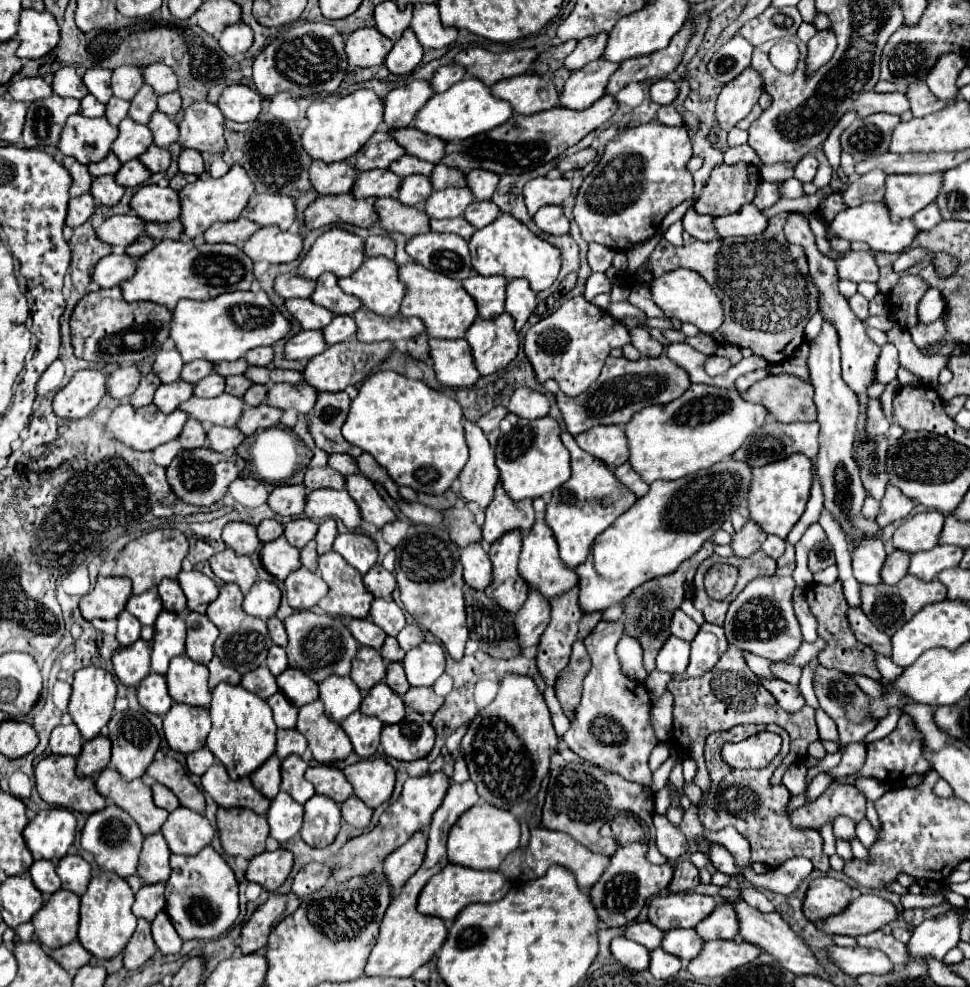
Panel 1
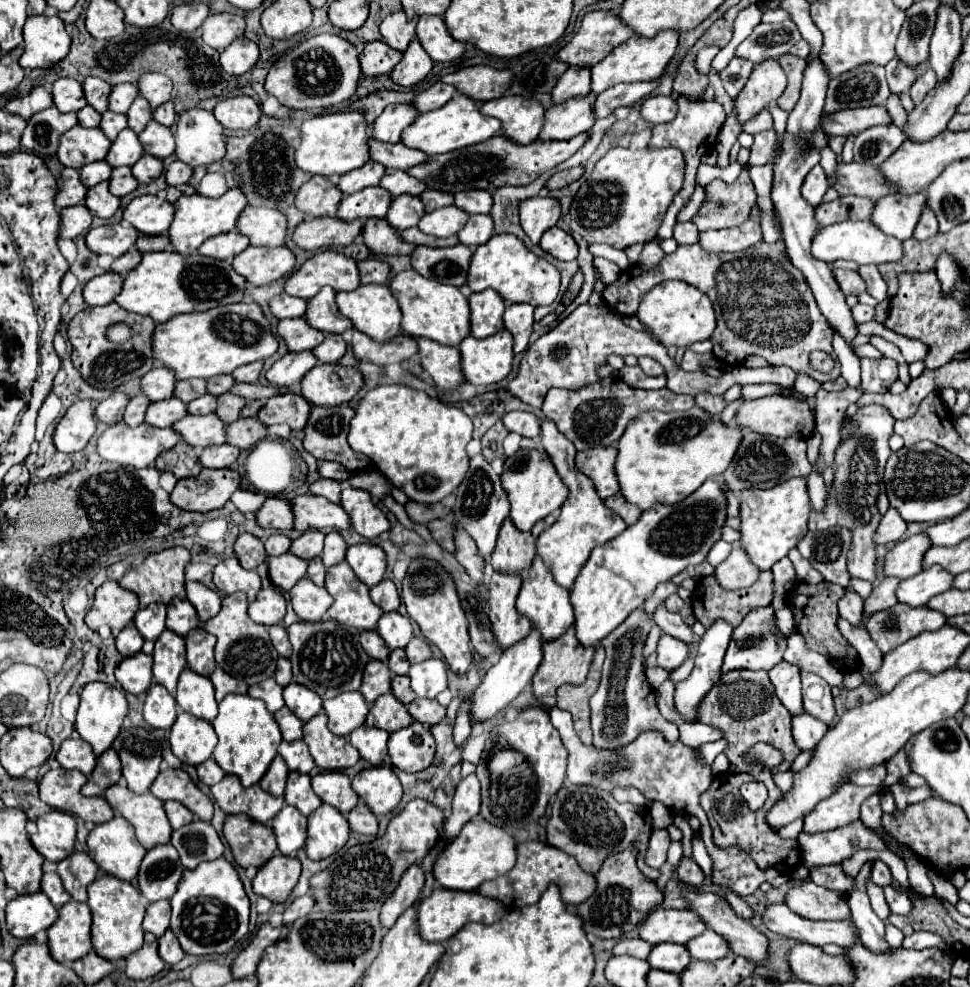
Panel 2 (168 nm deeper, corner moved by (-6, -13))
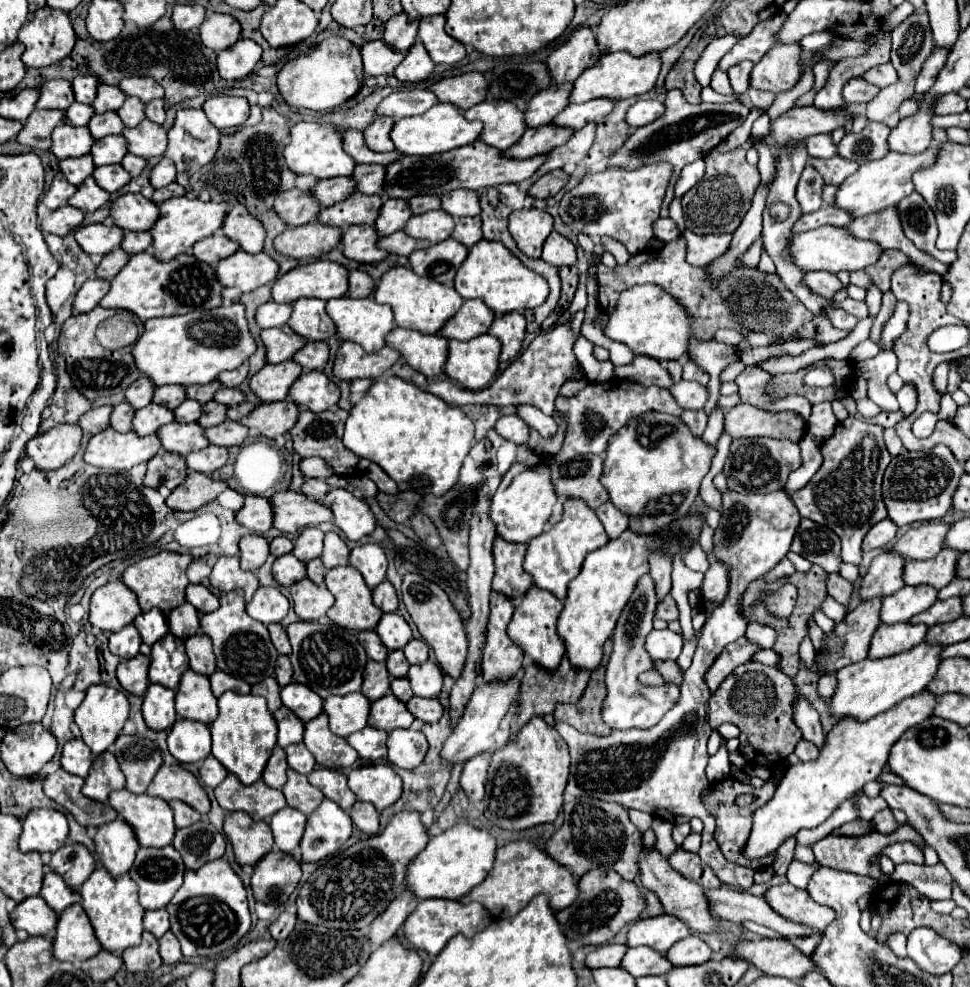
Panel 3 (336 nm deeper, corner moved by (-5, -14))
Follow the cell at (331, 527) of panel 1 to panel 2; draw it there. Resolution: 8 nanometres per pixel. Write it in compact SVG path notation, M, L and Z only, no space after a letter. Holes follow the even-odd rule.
M330 531L326 535L326 543L324 543L324 551L322 551L322 561L326 567L332 567L336 563L342 563L346 559L346 541L342 539L342 535L338 531Z

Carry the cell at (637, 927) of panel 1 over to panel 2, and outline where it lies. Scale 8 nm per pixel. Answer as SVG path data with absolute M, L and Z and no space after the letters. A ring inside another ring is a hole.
M640 937L638 939L620 939L618 945L614 947L614 955L632 955L638 959L648 959L652 947L654 945L644 943Z

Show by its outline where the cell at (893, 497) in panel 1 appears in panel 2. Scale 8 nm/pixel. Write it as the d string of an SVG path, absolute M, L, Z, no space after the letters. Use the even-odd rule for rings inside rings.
M890 507L874 533L874 543L878 543L878 545L896 543L906 533L906 529L908 529L908 523L904 519L900 519L900 515L898 515L898 511L894 511L894 507Z

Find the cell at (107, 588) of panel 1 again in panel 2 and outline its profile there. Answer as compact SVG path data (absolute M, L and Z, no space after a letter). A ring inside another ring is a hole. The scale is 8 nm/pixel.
M106 581L96 589L96 599L86 615L86 625L98 631L102 625L120 631L138 611L138 595L122 589L116 581Z

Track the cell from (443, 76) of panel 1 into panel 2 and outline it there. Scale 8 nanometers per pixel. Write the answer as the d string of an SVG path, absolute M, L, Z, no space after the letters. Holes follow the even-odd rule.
M442 81L434 83L430 89L422 91L416 99L414 99L414 105L420 113L426 113L426 111L432 111L432 109L438 109L442 107L444 103L448 103L452 97L454 97L456 89L452 85L446 85Z

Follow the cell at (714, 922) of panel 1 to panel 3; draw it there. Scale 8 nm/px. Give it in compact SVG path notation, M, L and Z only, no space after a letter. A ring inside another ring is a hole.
M687 936L685 940L679 940L669 948L665 958L673 966L691 966L691 964L703 964L711 958L711 948L697 936Z

